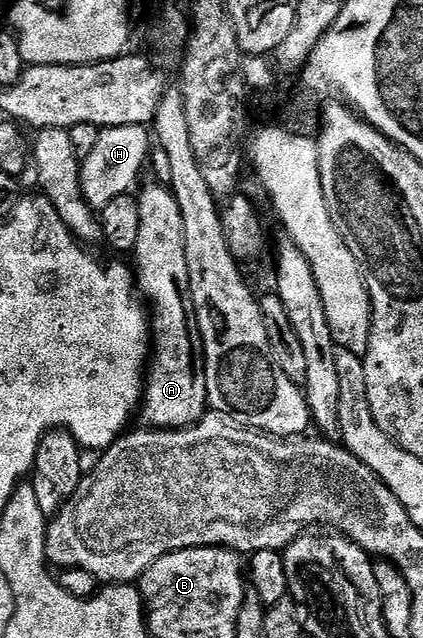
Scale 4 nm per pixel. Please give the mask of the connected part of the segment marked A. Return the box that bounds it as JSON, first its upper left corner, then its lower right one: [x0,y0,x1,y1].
[133,181,209,429]

